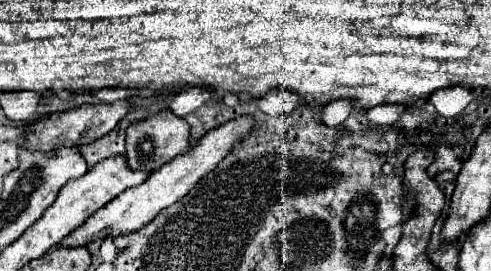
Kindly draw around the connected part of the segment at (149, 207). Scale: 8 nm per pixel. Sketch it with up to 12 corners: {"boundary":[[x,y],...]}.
{"boundary":[[238,117],[104,205],[60,245],[140,231],[254,125]]}

